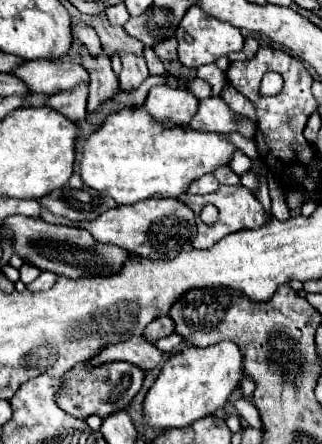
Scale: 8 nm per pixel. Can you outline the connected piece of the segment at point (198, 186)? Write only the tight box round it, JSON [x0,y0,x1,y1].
[189,174,219,194]

